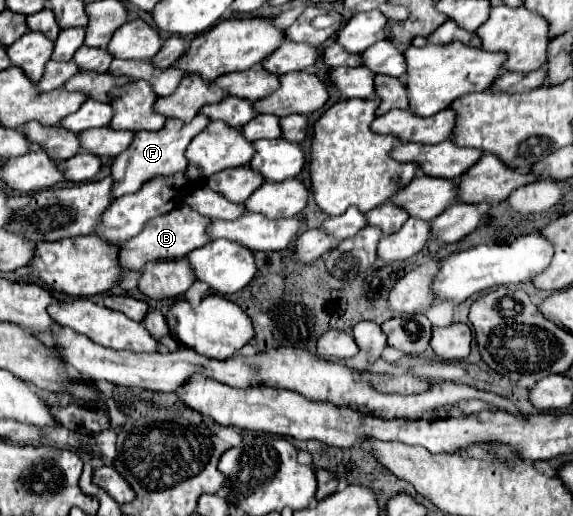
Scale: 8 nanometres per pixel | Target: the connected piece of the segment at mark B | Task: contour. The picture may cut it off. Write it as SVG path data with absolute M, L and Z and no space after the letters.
M178 206L178 208L170 210L164 216L148 220L140 234L136 234L128 242L120 244L118 264L124 270L142 270L144 264L152 262L152 260L178 260L178 258L184 258L188 252L192 252L192 248L200 248L200 244L210 242L208 236L206 236L208 224L210 224L210 220L200 216L198 212L192 212L192 208Z

